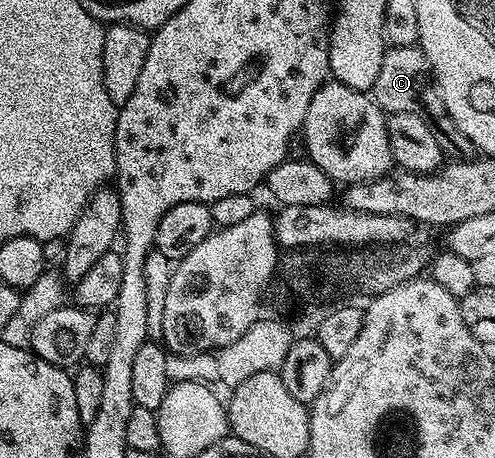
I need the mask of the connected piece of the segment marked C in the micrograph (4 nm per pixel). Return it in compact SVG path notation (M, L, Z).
M389 46L384 52L378 81L374 81L370 94L385 113L415 113L417 117L422 117L422 121L426 121L430 133L434 133L434 138L437 139L438 145L442 145L449 160L477 158L476 146L466 138L462 129L458 129L458 125L454 125L450 113L446 113L446 105L434 86L432 67L419 46Z

